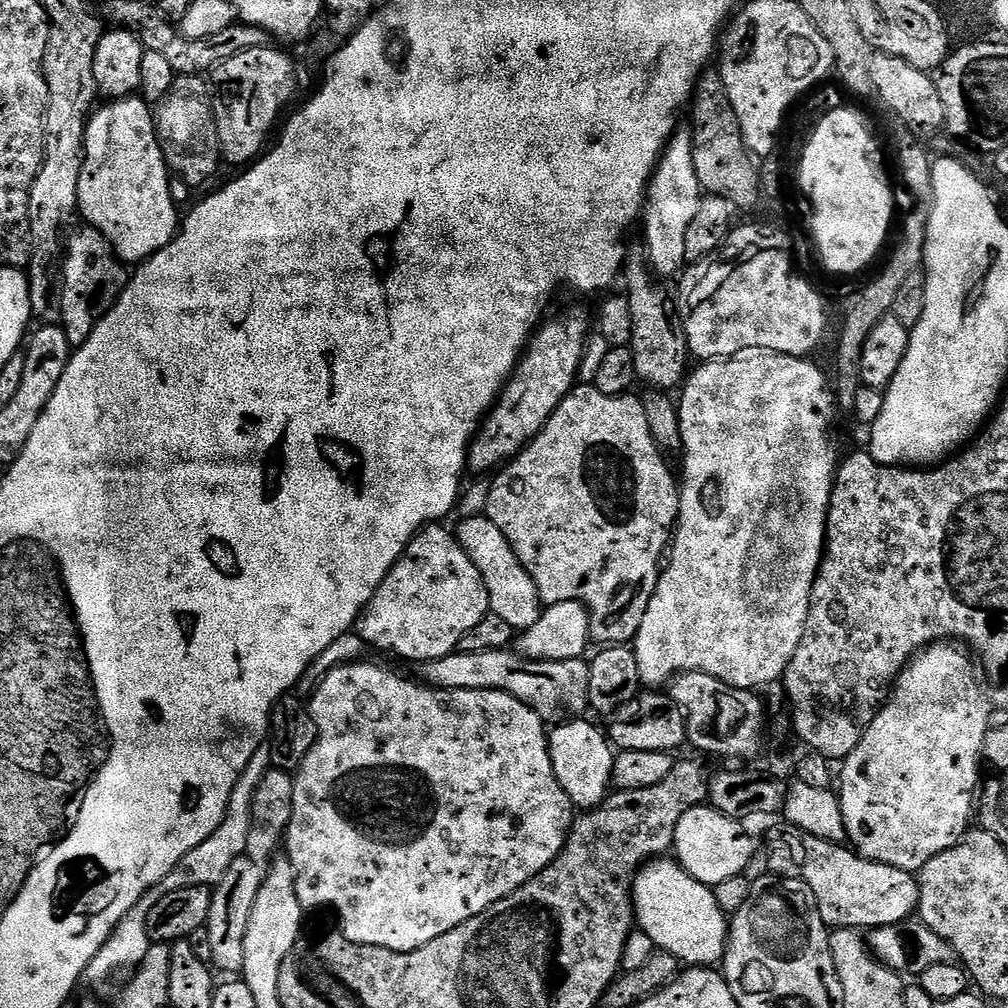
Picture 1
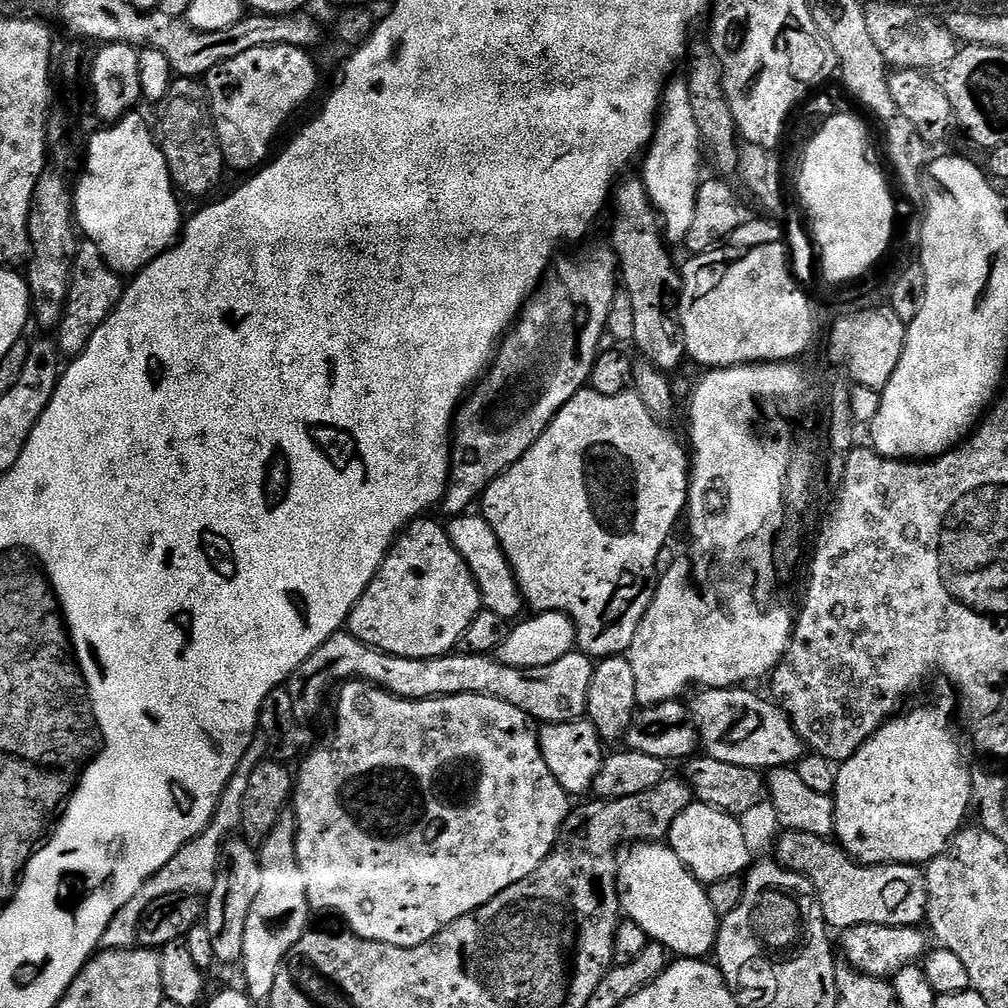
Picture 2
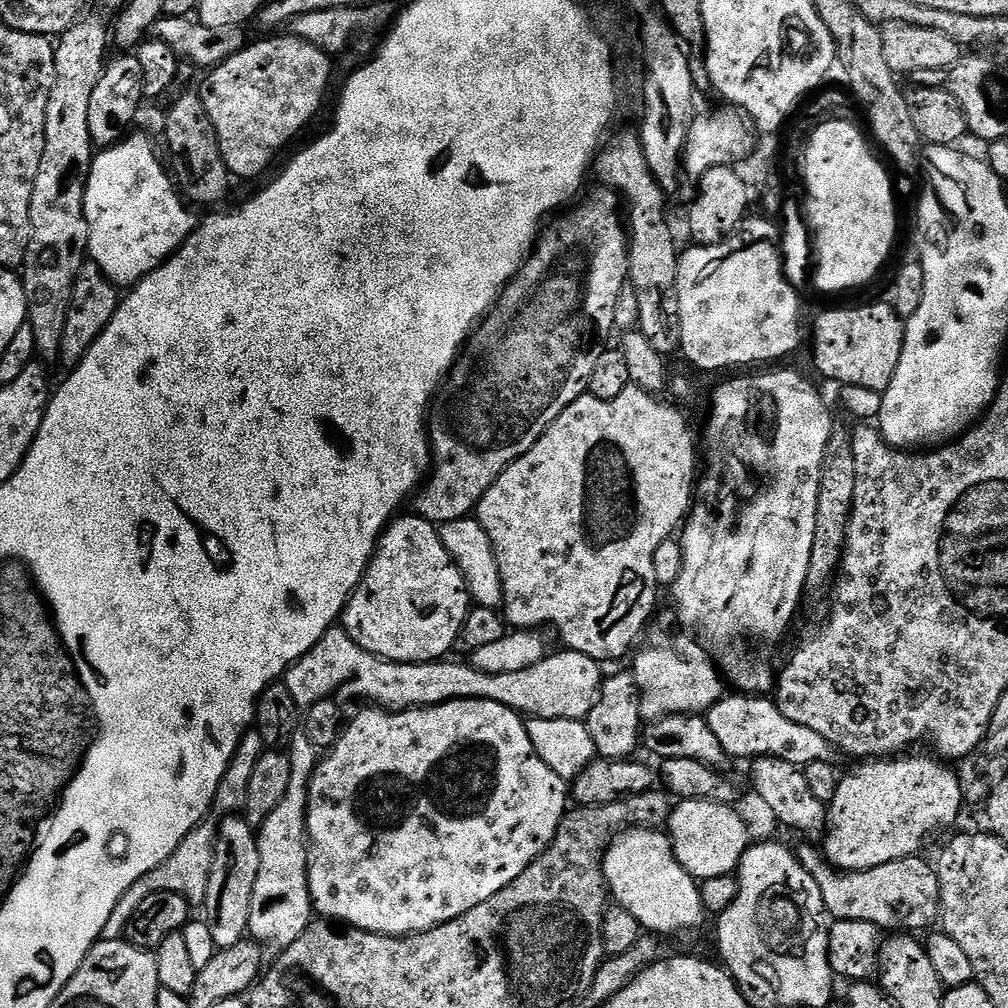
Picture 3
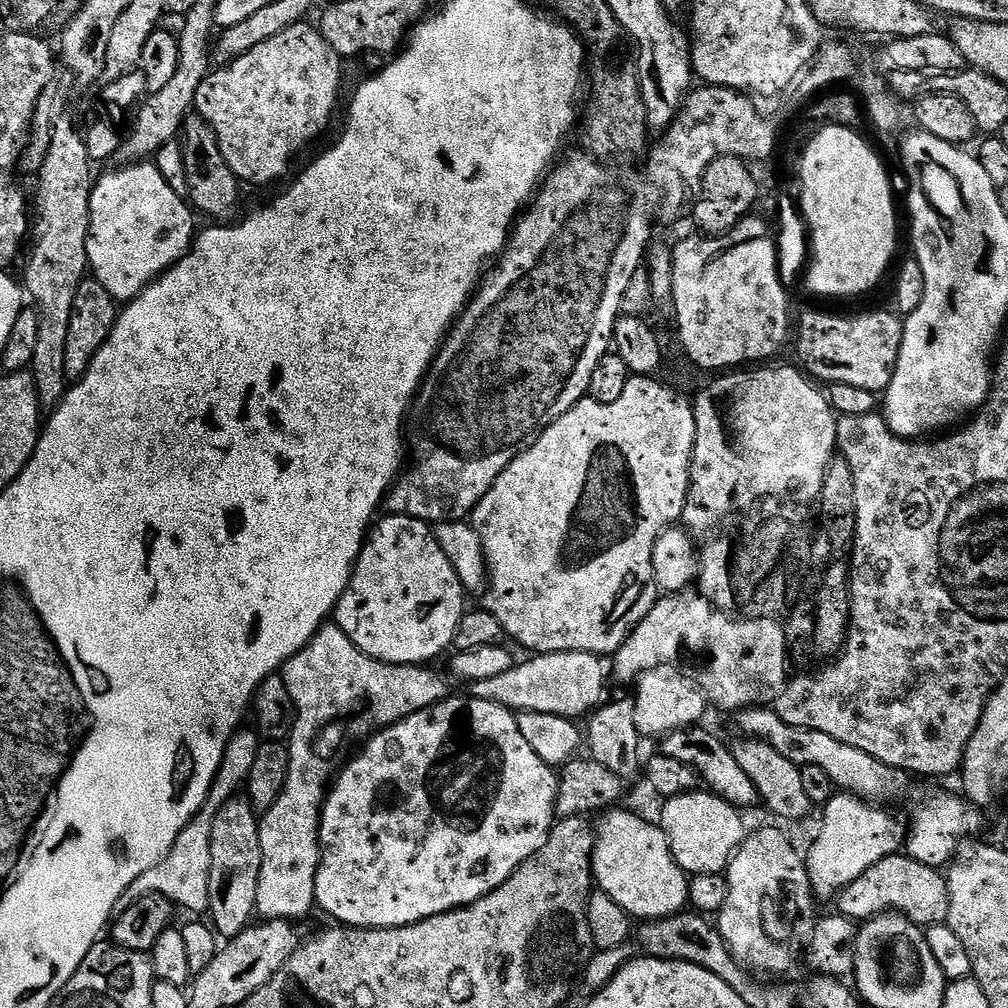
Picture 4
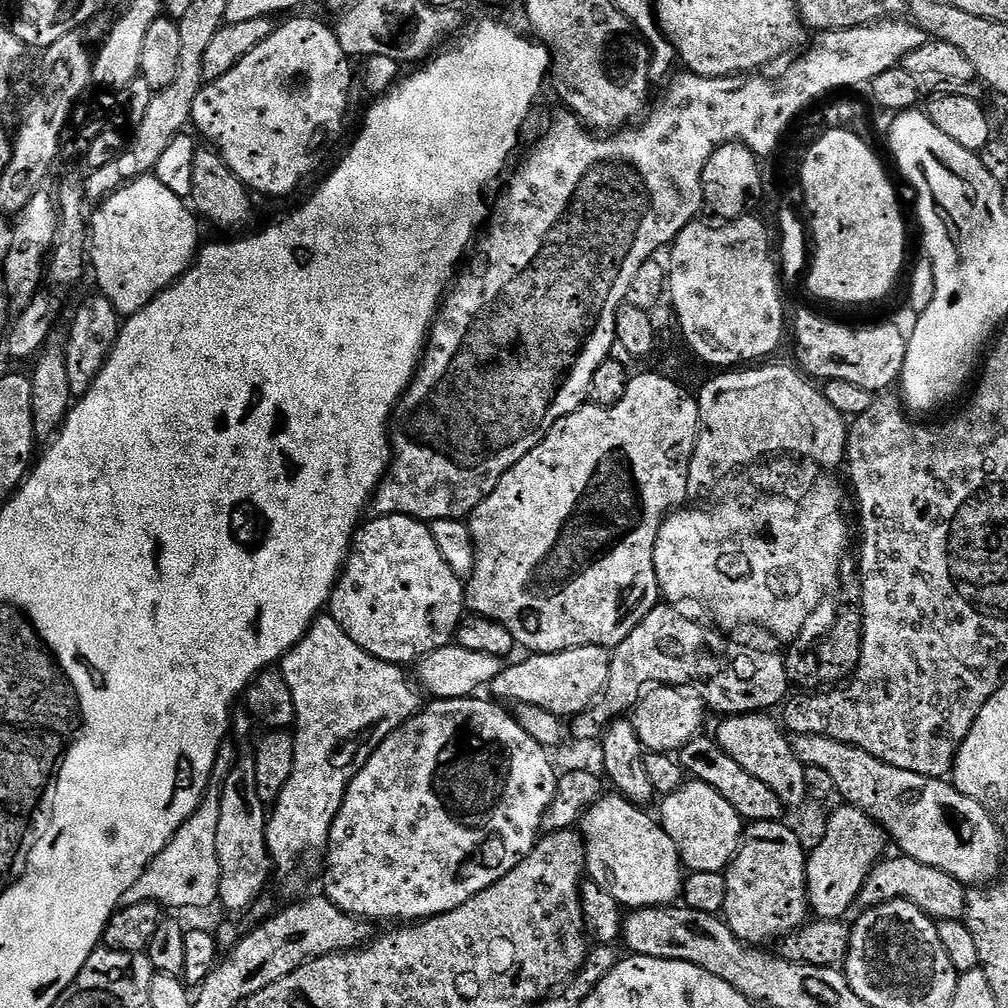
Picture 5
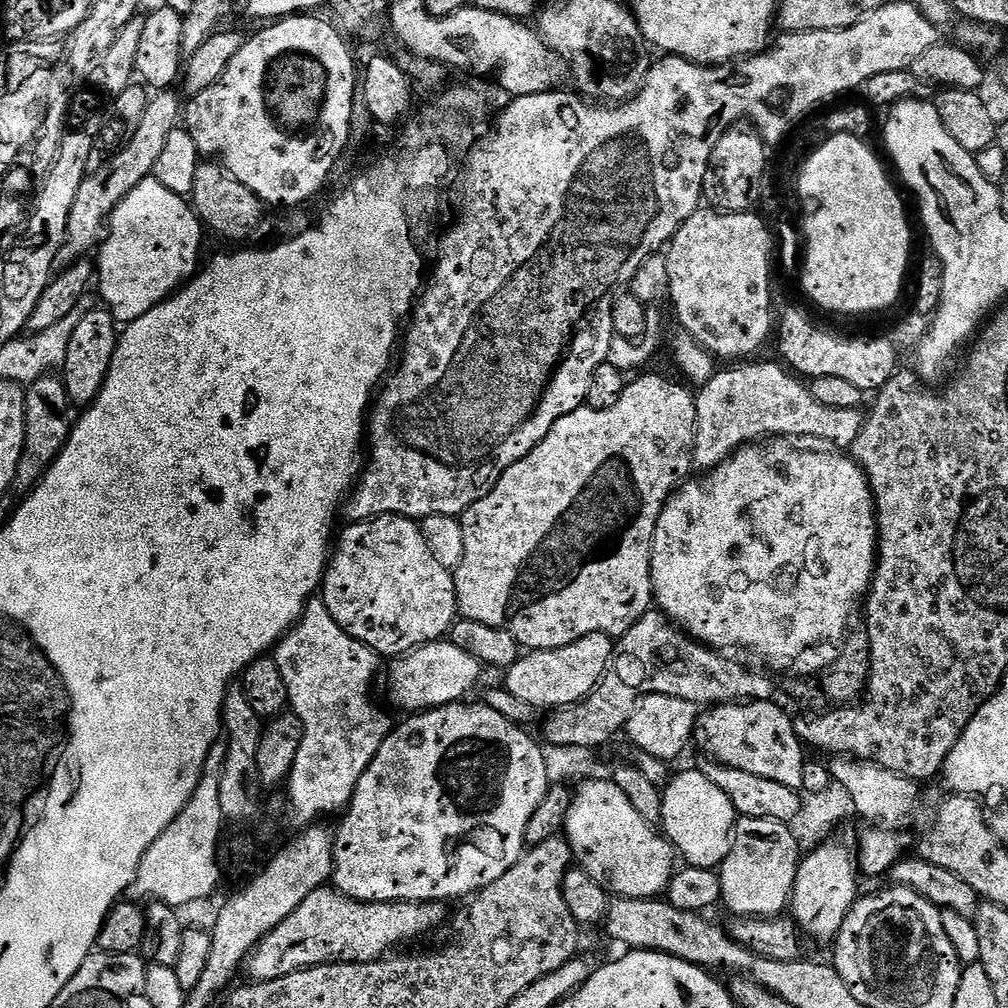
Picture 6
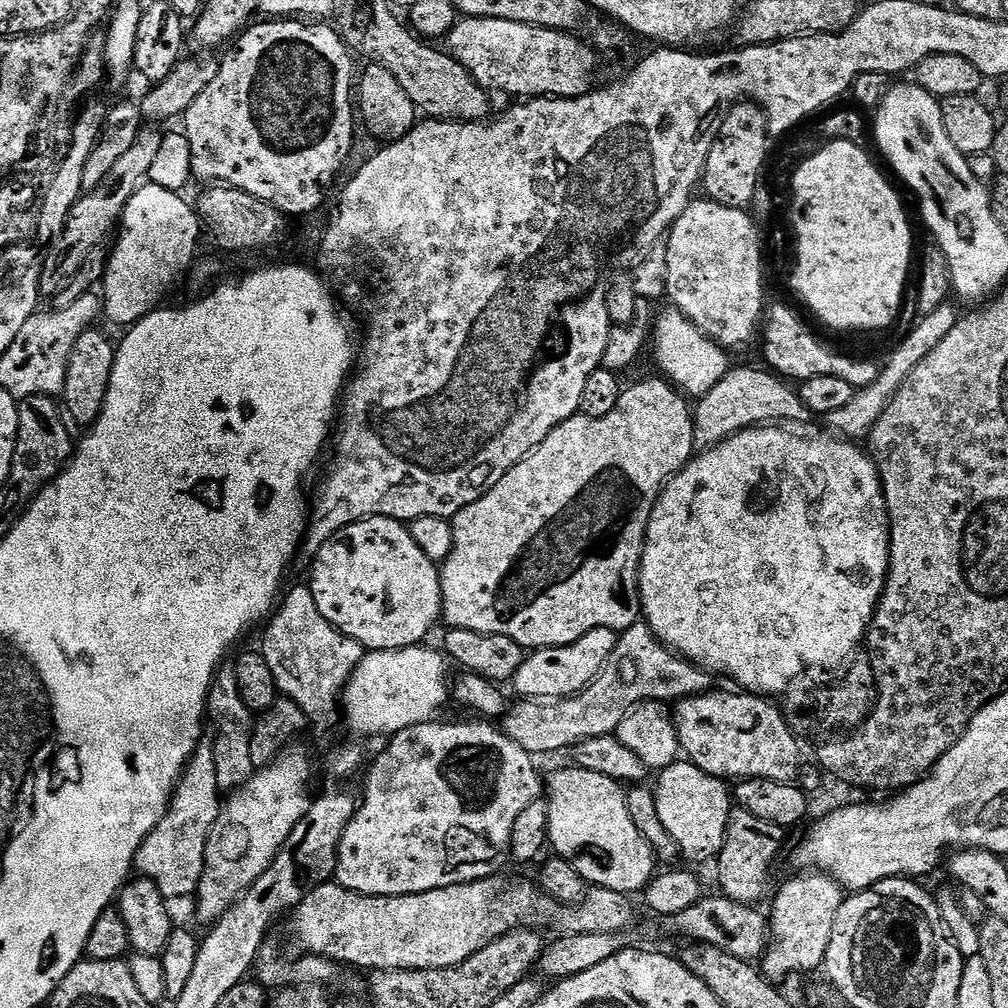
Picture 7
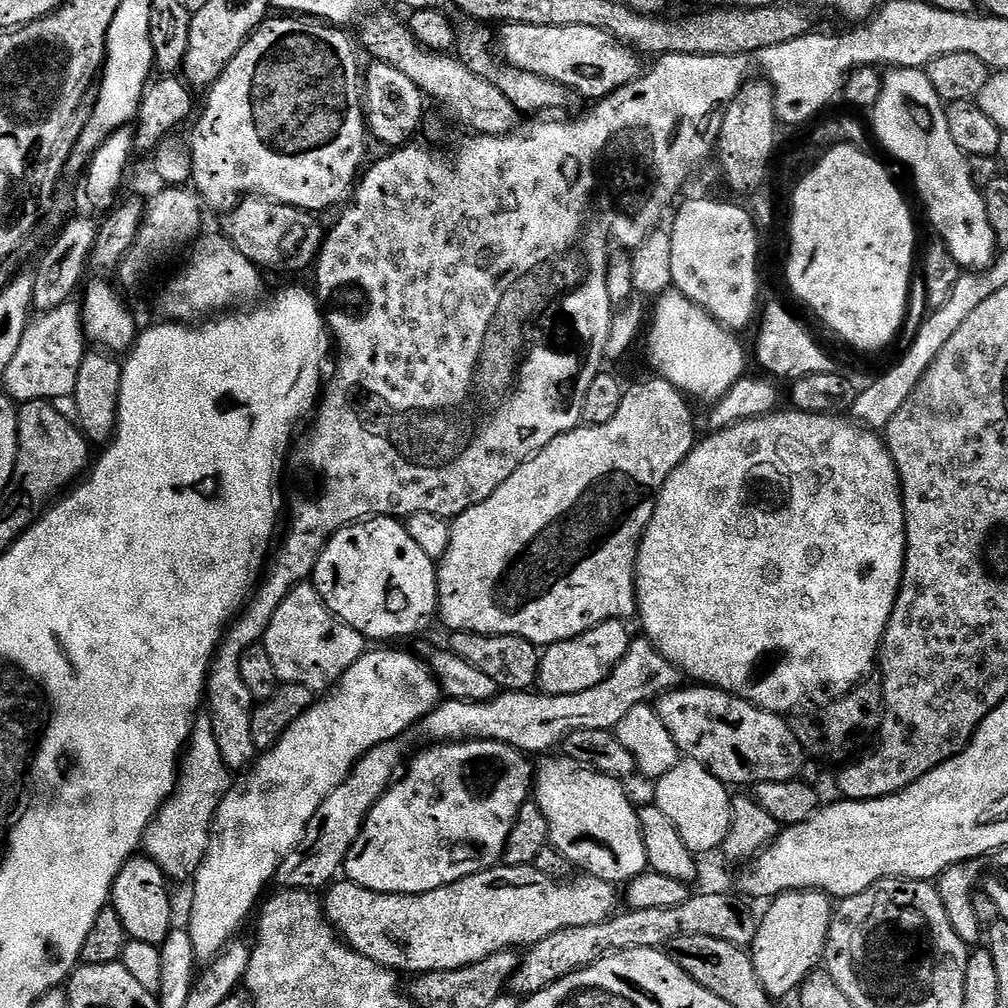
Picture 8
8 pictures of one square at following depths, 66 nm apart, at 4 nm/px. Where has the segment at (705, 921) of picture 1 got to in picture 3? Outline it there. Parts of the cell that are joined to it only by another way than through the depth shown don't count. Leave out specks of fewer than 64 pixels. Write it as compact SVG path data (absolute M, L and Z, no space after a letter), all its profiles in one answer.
M628 826L619 834L613 835L611 844L604 851L604 881L608 883L611 899L619 907L630 910L630 914L638 918L641 929L649 933L688 932L706 919L704 903L700 897L700 884L678 862L671 839L655 827Z

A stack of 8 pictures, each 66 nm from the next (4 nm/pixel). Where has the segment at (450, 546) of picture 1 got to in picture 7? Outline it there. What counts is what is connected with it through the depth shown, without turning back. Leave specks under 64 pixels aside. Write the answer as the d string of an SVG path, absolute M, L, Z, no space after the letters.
M371 516L368 520L359 520L353 524L346 525L342 530L338 530L327 542L318 550L318 554L311 561L312 581L310 587L314 594L314 602L318 602L318 610L322 610L322 618L326 618L342 634L354 638L366 650L377 652L378 650L398 650L399 648L415 648L423 645L424 640L432 632L432 627L442 620L442 609L444 598L442 586L440 584L440 568L437 561L431 560L422 552L422 546L414 542L409 525L391 516Z

